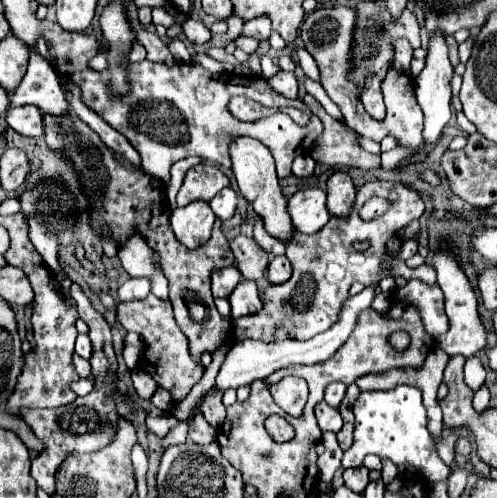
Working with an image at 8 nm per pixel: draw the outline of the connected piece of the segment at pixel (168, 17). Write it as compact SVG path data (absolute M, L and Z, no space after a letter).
M155 7L152 9L152 23L154 25L163 25L166 28L172 26L175 22L174 17L164 7Z

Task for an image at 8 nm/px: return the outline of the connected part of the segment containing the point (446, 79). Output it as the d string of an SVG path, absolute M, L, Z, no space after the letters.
M434 34L430 38L428 56L426 56L426 68L420 72L420 76L414 78L414 92L420 102L420 108L424 110L424 142L434 144L442 132L442 128L452 118L452 106L450 106L450 80L452 80L452 64L448 60L448 48L444 44L442 34Z

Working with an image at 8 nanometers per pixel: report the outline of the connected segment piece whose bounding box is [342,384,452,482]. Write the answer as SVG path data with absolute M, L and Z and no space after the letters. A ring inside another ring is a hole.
M396 386L392 390L360 392L354 404L354 442L342 456L342 468L356 468L362 464L364 456L376 454L380 458L390 458L394 464L414 466L426 480L440 482L450 476L450 466L442 462L436 450L436 442L428 432L428 416L422 404L422 394L416 386Z

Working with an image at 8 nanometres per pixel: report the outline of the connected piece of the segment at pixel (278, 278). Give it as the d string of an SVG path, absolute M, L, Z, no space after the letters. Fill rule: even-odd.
M274 256L268 262L268 270L266 270L266 280L270 284L282 284L290 278L292 274L292 266L288 262L286 256Z

